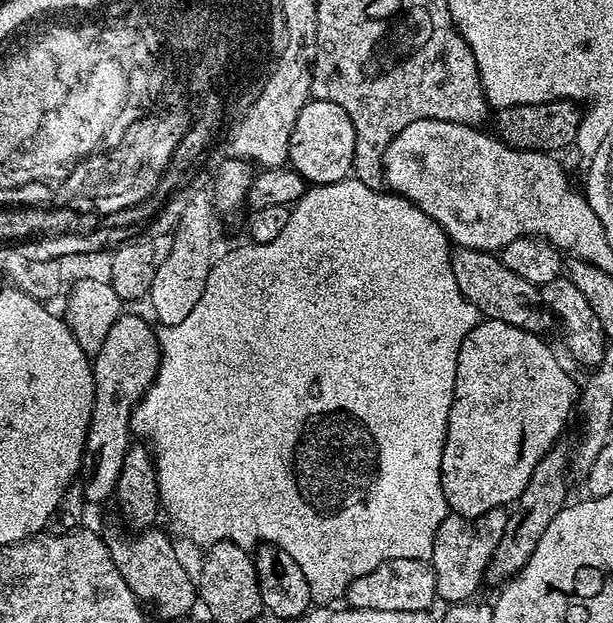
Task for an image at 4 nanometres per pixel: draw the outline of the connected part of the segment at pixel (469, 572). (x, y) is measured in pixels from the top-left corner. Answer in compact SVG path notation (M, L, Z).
M501 508L491 510L482 516L475 518L463 518L460 514L448 513L442 520L438 532L434 536L434 548L432 549L431 564L432 571L436 577L436 596L444 604L454 602L467 602L475 599L476 589L484 582L484 573L494 556L494 548L498 548L498 540L502 540L502 532L506 532L506 520L508 510Z

